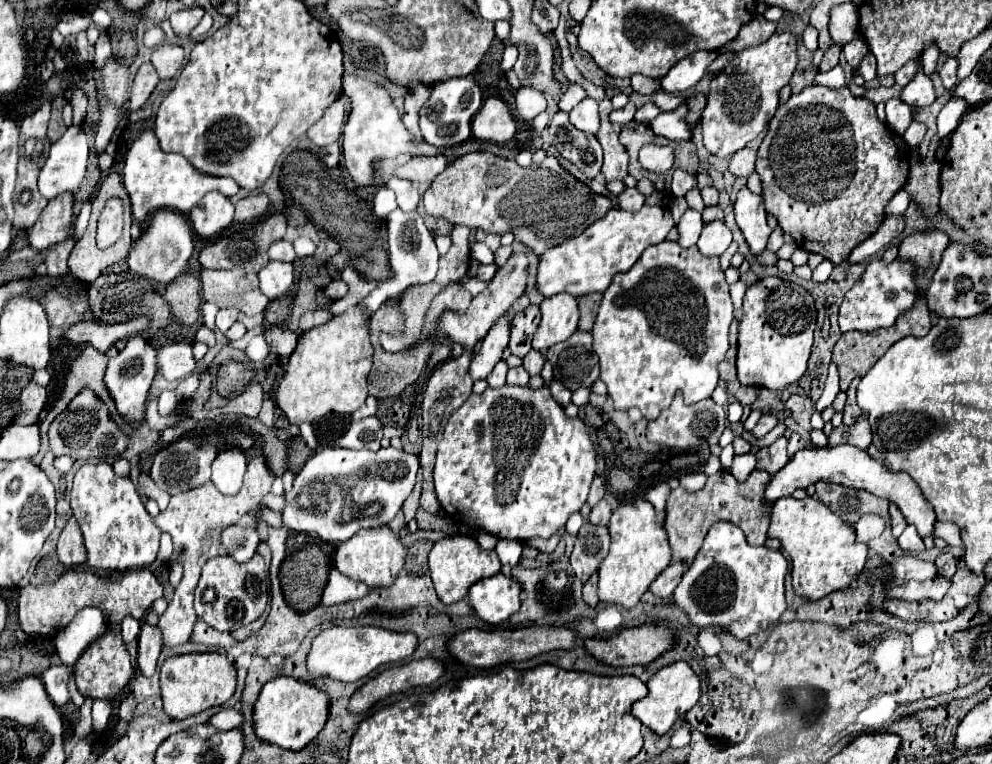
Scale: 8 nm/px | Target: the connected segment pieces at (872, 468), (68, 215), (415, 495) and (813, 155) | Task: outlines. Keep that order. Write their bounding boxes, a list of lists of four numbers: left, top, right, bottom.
[[765,444,935,538],[28,192,75,251],[403,474,421,522],[757,86,909,266]]

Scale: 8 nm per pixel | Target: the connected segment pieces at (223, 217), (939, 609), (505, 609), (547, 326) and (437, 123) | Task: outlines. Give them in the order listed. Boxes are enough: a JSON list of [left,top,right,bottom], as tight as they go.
[[189,192,235,238],[883,598,957,622],[469,574,521,624],[533,294,579,352],[419,76,483,146]]

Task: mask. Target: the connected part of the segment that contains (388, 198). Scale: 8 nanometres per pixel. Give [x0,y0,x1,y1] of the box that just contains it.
[373,188,397,218]

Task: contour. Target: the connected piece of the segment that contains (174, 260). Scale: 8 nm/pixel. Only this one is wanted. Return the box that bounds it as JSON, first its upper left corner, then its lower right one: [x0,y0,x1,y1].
[127,210,193,284]

